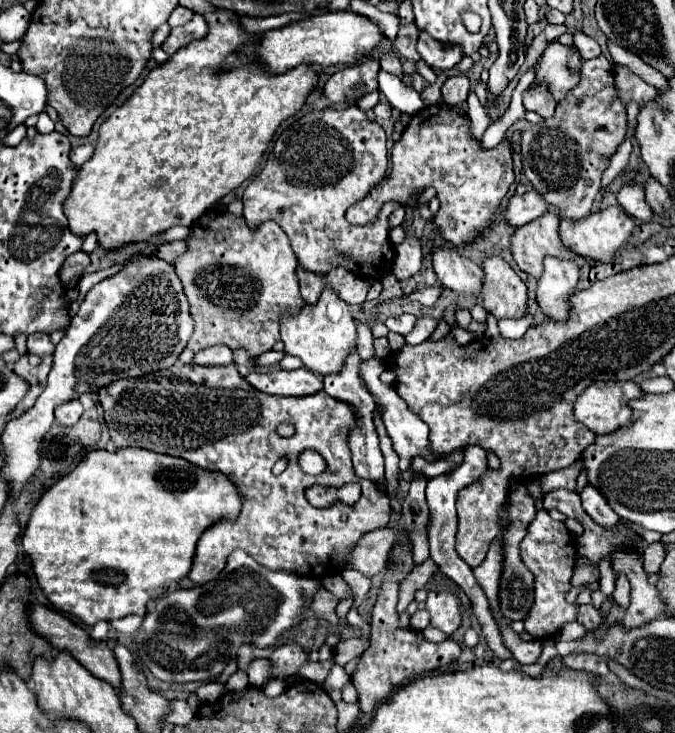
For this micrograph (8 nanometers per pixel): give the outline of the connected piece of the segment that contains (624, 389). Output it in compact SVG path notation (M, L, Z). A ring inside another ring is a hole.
M596 381L574 403L574 417L596 435L606 435L630 423L630 401L642 397L634 381Z

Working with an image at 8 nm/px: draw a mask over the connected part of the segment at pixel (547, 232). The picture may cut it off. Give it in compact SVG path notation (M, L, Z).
M552 209L546 211L546 215L540 215L540 219L532 219L532 223L518 227L510 237L510 251L516 265L532 277L540 277L542 259L548 255L574 259L578 267L586 263L562 245L558 235L558 215Z

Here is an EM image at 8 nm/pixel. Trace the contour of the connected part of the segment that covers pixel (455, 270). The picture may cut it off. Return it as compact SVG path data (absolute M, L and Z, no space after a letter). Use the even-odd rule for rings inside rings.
M434 247L432 267L438 281L444 287L454 289L460 295L470 295L470 297L480 299L480 289L484 283L482 269L470 259L466 259L464 255L460 255L456 249Z

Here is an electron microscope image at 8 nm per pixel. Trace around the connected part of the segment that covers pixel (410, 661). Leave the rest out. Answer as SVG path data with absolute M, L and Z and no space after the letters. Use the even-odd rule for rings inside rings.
M394 543L390 553L388 553L388 571L386 571L386 577L384 577L380 593L378 593L378 601L376 601L374 611L372 611L372 623L370 623L372 643L362 653L358 667L350 677L356 691L358 691L358 703L360 703L362 713L372 713L402 683L456 661L460 651L462 651L460 645L452 639L446 639L442 643L430 643L422 637L420 631L400 625L398 611L396 611L398 583L412 571L412 567L414 567L412 545Z

